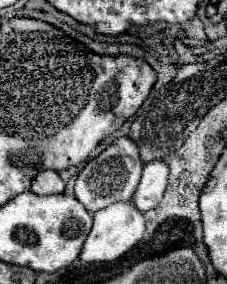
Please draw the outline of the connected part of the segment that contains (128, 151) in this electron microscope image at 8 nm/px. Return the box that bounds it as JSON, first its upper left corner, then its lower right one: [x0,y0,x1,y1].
[74,136,144,214]

